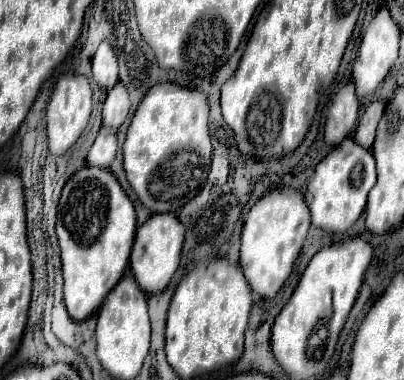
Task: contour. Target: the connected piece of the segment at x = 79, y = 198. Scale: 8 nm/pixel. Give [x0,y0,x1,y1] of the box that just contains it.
[57,166,135,320]

